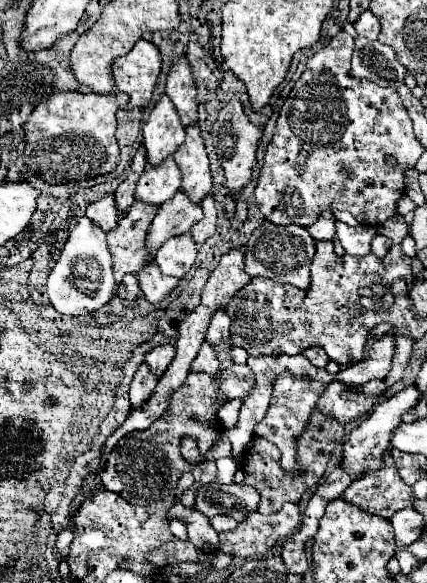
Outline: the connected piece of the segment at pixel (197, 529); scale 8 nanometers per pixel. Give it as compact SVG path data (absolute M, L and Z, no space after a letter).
M182 503L174 505L170 509L170 519L180 517L188 525L188 539L202 551L202 553L214 553L218 549L218 533L212 529L208 523L208 517L194 511L186 509Z

